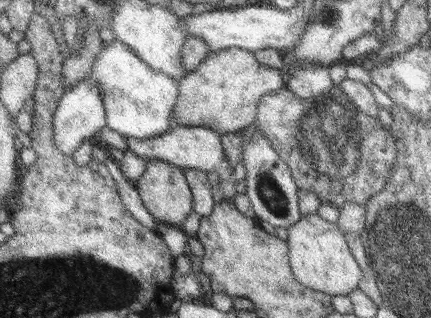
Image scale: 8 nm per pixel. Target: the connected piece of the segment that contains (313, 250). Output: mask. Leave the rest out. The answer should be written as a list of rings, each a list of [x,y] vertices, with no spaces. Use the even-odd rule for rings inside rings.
[[[318,214],[303,216],[302,219],[288,229],[287,243],[290,249],[290,264],[294,277],[298,283],[309,290],[320,293],[349,296],[362,284],[363,269],[354,253],[349,241],[336,224],[322,219]]]

